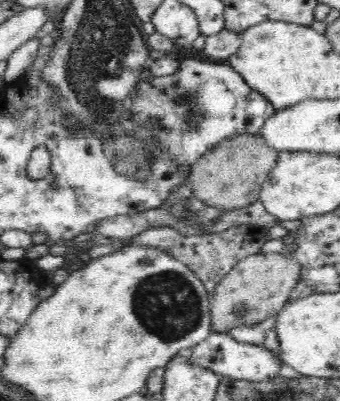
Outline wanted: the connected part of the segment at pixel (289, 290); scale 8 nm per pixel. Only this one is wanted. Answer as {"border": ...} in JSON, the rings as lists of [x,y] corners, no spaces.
{"border":[[[284,249],[274,253],[250,254],[242,258],[216,286],[212,294],[213,332],[222,332],[231,324],[255,324],[274,316],[294,296],[296,284],[302,280],[304,266]]]}

